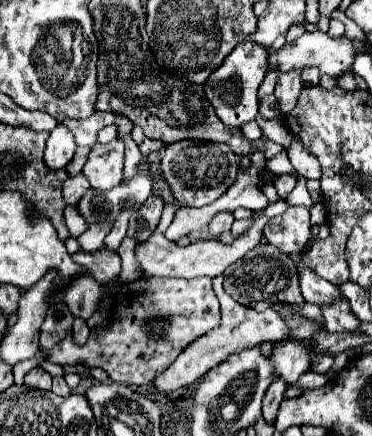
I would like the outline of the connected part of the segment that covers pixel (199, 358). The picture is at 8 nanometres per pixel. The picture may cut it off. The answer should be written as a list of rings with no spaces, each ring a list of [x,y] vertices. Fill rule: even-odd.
[[[222,276],[214,278],[214,290],[216,290],[216,296],[218,296],[220,308],[222,308],[222,324],[218,328],[210,330],[208,334],[200,336],[198,340],[194,340],[194,344],[188,344],[166,370],[158,372],[158,376],[154,376],[154,380],[152,380],[156,390],[172,392],[172,390],[178,390],[180,386],[188,386],[194,380],[198,380],[200,376],[204,376],[210,368],[220,364],[228,354],[240,352],[242,348],[248,348],[248,346],[256,346],[262,340],[280,342],[282,336],[286,336],[286,324],[282,324],[282,318],[278,316],[276,310],[266,308],[264,312],[256,312],[248,306],[238,304],[236,300],[226,296],[226,292],[222,290]]]

